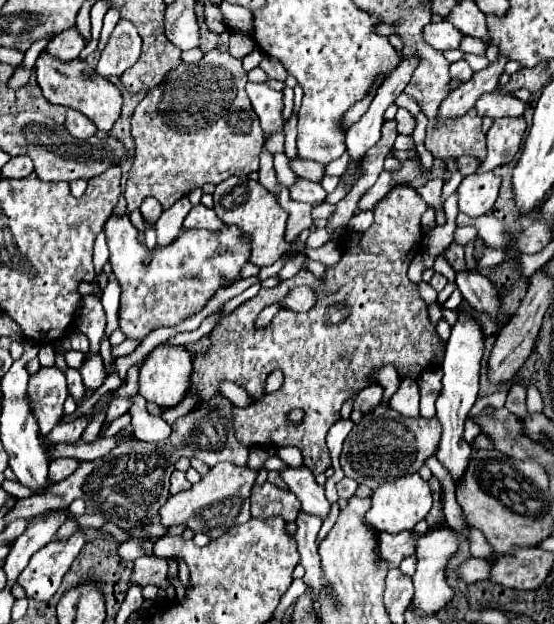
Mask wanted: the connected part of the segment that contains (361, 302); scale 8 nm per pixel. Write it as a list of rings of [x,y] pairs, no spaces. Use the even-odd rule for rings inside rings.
[[[393,188],[377,206],[375,206],[375,222],[365,232],[345,230],[339,238],[341,244],[341,260],[333,266],[325,268],[323,280],[319,280],[307,268],[299,270],[293,278],[281,282],[275,288],[261,290],[255,298],[241,304],[233,314],[225,316],[209,334],[213,346],[207,354],[193,356],[193,384],[191,392],[197,392],[201,400],[209,400],[211,396],[219,394],[219,382],[231,380],[237,386],[245,388],[253,396],[253,404],[247,408],[233,408],[235,416],[235,436],[241,440],[243,446],[297,446],[303,454],[303,464],[315,474],[323,474],[331,466],[331,456],[325,444],[327,430],[339,420],[339,410],[343,402],[359,392],[361,388],[369,386],[369,376],[383,364],[393,364],[401,378],[419,378],[433,358],[445,352],[445,344],[439,340],[435,326],[429,322],[425,302],[419,296],[417,284],[407,278],[407,268],[415,254],[421,250],[421,216],[427,210],[427,204],[413,188]],[[307,284],[317,290],[319,300],[311,312],[299,314],[291,310],[281,310],[265,328],[255,328],[257,314],[281,300],[291,288]],[[275,368],[281,368],[285,374],[283,386],[273,392],[265,394],[265,378]],[[293,408],[303,410],[303,420],[293,424],[287,420]]]

